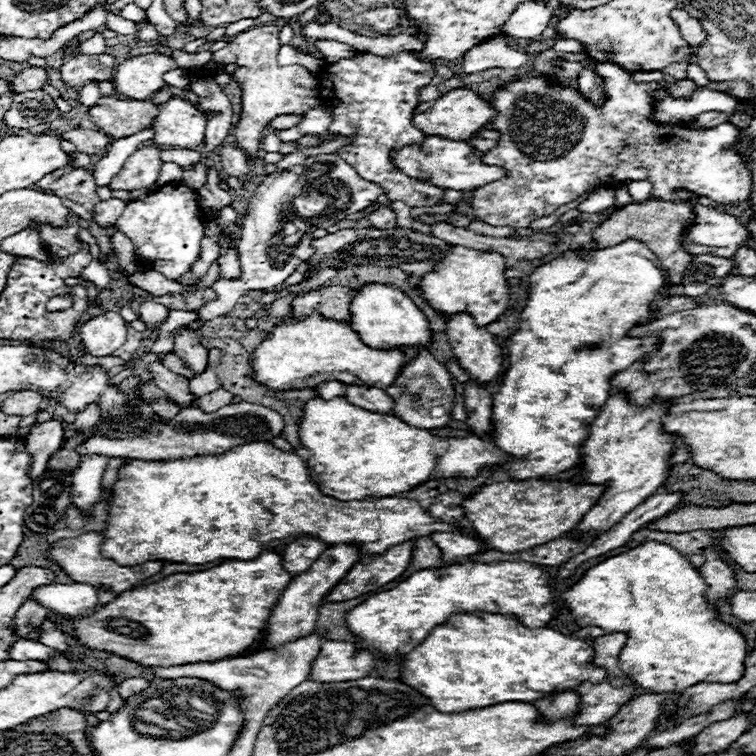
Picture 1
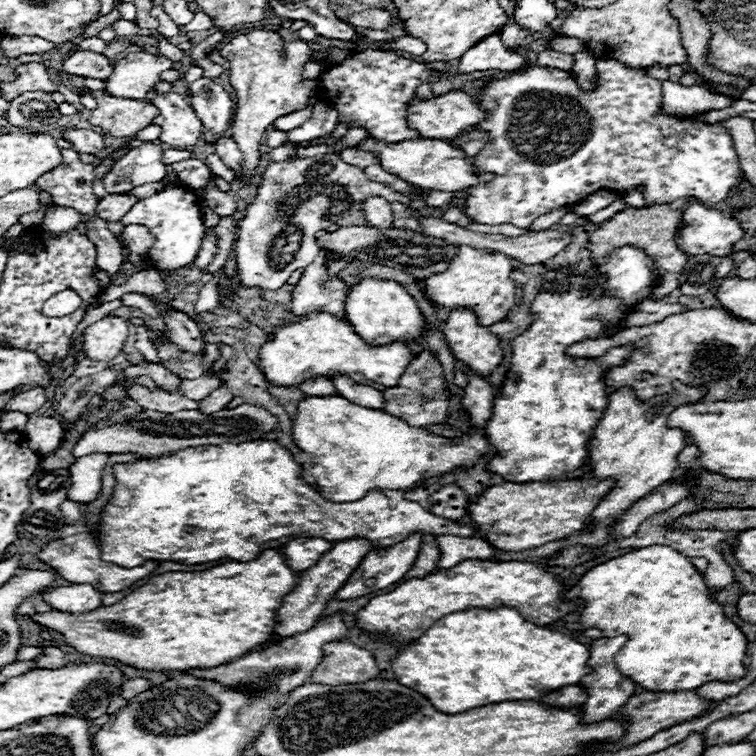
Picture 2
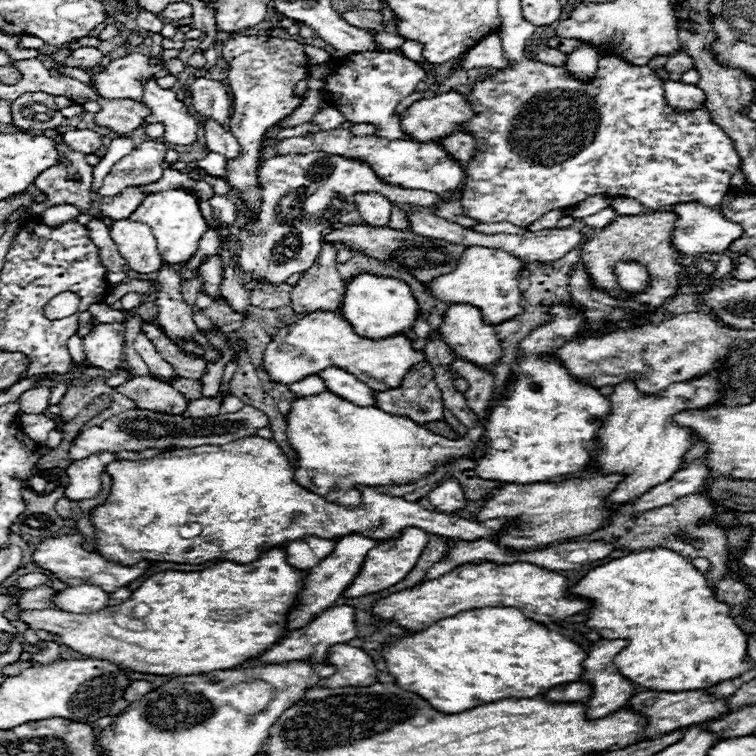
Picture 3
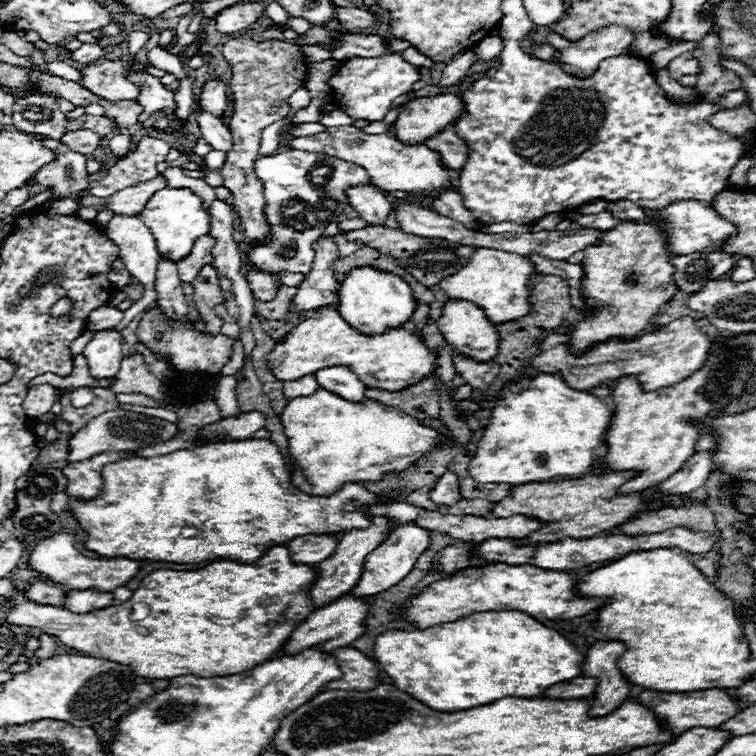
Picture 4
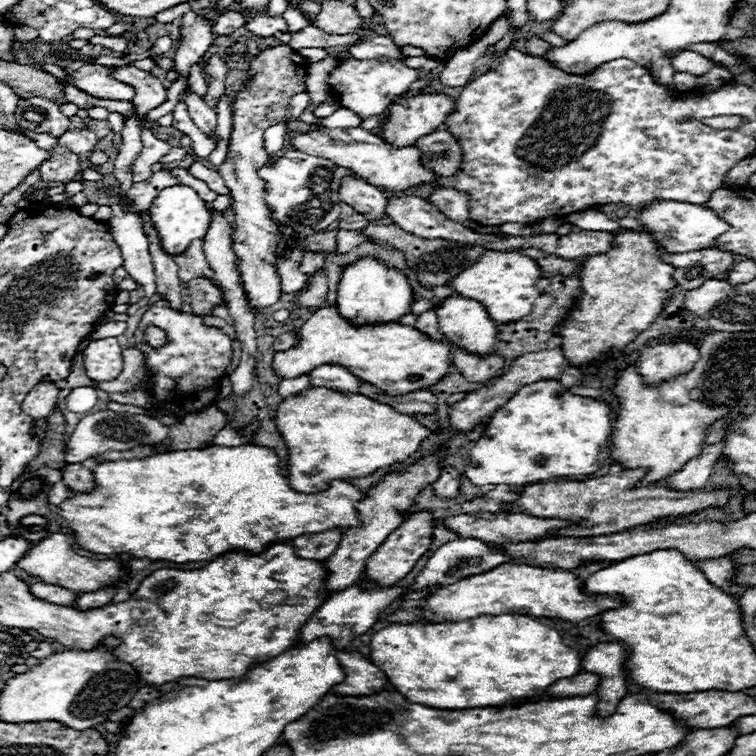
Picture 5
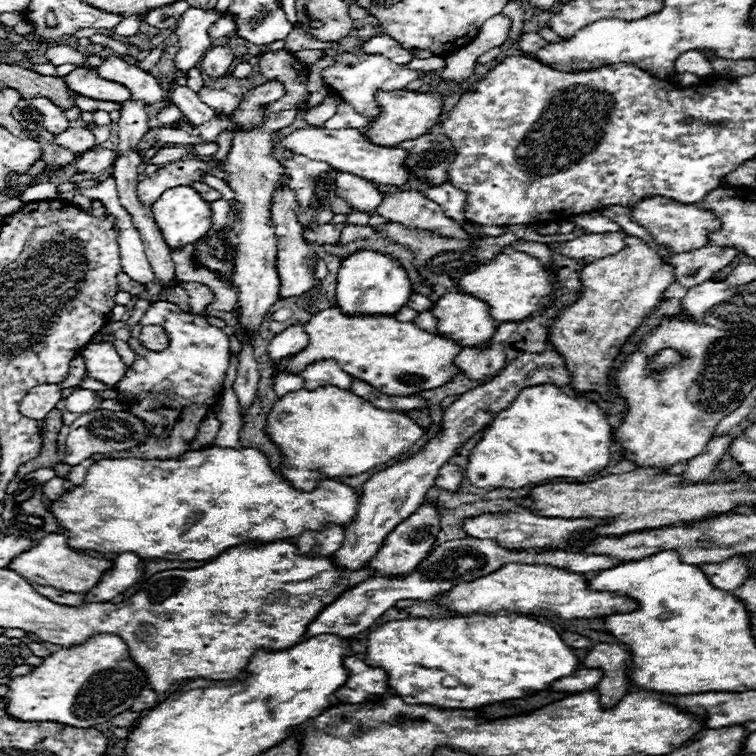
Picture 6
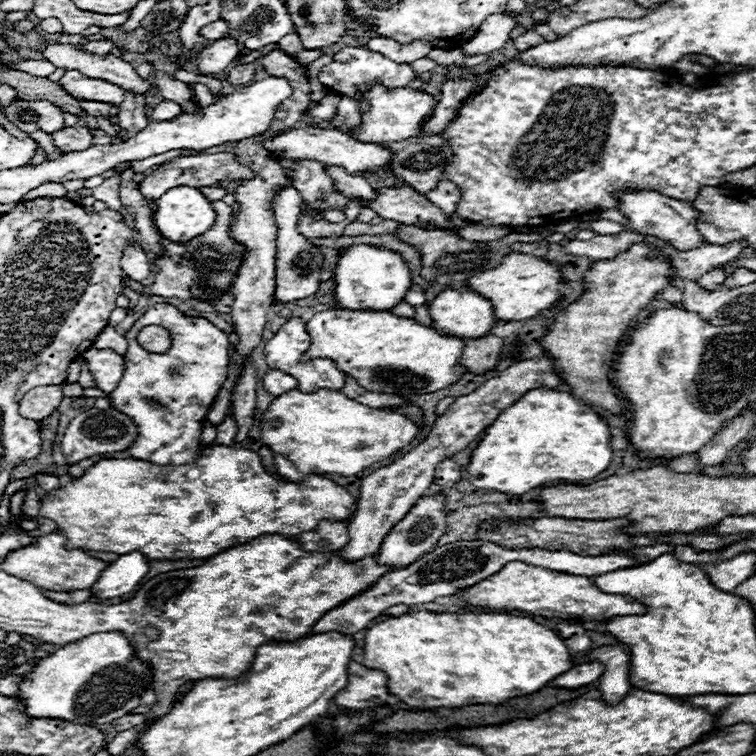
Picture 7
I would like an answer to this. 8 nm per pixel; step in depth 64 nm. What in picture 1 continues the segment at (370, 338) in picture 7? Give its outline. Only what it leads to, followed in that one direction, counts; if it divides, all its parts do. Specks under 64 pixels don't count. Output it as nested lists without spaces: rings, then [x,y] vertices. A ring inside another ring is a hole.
[[[314,314],[300,322],[274,326],[250,354],[250,364],[254,364],[254,380],[262,380],[270,390],[310,390],[330,380],[388,388],[400,374],[402,358],[404,352],[400,348],[374,350],[348,324]]]

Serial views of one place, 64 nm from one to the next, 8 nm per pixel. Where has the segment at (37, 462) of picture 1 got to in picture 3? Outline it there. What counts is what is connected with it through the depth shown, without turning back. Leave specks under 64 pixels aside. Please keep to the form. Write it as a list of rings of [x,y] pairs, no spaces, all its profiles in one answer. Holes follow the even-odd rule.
[[[24,414],[21,418],[21,429],[42,448],[48,448],[48,434],[56,428],[58,424],[44,414]]]

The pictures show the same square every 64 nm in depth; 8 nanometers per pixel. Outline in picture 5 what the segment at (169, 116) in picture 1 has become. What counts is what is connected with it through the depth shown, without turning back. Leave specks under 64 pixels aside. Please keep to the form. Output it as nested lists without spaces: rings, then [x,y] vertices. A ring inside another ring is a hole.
[[[120,66],[120,68],[116,68],[114,78],[134,86],[136,96],[132,102],[134,102],[140,118],[146,118],[146,114],[150,110],[154,110],[166,102],[166,88],[162,86],[160,78],[156,78],[150,72],[138,70],[134,66]]]

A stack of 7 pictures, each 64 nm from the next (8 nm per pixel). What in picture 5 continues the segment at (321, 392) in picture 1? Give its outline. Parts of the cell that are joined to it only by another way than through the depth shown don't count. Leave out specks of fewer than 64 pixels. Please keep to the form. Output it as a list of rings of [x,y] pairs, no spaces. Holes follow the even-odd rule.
[[[300,376],[300,378],[294,378],[294,380],[280,380],[280,388],[278,388],[278,394],[282,398],[292,398],[304,390],[310,390],[310,380],[308,376]]]

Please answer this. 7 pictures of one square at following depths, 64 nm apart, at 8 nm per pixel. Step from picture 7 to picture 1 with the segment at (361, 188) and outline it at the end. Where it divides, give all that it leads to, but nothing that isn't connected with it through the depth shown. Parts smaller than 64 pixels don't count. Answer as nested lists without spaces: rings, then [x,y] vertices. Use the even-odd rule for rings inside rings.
[[[380,206],[376,212],[372,212],[372,214],[368,216],[368,220],[370,220],[370,224],[372,224],[374,228],[380,228],[380,230],[396,228],[396,214],[394,214],[394,210],[390,210],[390,208],[386,208],[386,206]]]

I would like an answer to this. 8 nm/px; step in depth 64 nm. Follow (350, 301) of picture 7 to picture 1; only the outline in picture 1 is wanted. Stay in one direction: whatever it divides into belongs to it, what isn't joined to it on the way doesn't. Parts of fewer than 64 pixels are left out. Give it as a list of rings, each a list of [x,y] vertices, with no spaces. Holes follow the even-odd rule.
[[[368,284],[360,288],[350,304],[352,320],[350,328],[370,346],[370,348],[428,348],[432,342],[432,328],[426,316],[416,308],[416,304],[398,288],[386,284]]]

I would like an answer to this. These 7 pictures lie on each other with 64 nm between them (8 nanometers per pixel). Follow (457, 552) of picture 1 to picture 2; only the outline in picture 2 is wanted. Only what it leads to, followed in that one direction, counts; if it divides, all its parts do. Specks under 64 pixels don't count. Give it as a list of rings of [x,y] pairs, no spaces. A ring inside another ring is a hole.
[[[436,536],[438,548],[446,564],[438,564],[438,568],[452,568],[458,562],[482,558],[488,560],[494,554],[494,548],[482,538],[462,538],[462,536]]]

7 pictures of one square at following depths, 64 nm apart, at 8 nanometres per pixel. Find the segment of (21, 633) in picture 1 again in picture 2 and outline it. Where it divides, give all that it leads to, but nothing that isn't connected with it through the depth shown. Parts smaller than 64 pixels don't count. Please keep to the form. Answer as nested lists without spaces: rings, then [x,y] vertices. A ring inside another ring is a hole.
[[[36,592],[22,602],[22,606],[18,608],[18,614],[20,616],[32,616],[32,614],[38,614],[38,612],[48,612],[48,610],[50,610],[50,606],[42,600],[42,594]]]

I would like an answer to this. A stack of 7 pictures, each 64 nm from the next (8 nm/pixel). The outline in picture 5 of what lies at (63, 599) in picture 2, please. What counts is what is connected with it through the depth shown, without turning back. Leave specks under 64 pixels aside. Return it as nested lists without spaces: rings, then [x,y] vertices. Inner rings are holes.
[[[116,586],[98,590],[98,592],[84,592],[84,594],[78,594],[76,600],[74,600],[74,608],[78,608],[78,610],[90,610],[90,608],[106,606],[106,604],[112,602],[114,592],[116,592]]]

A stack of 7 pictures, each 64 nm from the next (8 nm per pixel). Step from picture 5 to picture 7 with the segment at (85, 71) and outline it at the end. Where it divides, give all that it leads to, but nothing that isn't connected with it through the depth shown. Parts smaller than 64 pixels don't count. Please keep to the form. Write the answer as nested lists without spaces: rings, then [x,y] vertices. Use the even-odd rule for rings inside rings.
[[[68,70],[60,78],[60,84],[76,100],[96,100],[96,102],[110,102],[118,106],[126,94],[126,90],[122,90],[120,86],[98,78],[88,78],[78,70]]]

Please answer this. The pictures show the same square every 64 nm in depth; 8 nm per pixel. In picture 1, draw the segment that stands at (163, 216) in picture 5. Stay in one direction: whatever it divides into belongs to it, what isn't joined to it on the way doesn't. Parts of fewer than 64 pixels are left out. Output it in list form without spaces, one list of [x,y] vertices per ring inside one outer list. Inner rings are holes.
[[[172,182],[150,192],[142,200],[130,202],[114,228],[132,240],[134,254],[146,268],[164,274],[168,280],[178,280],[200,256],[204,224],[206,214],[196,202],[196,192],[182,182]]]

